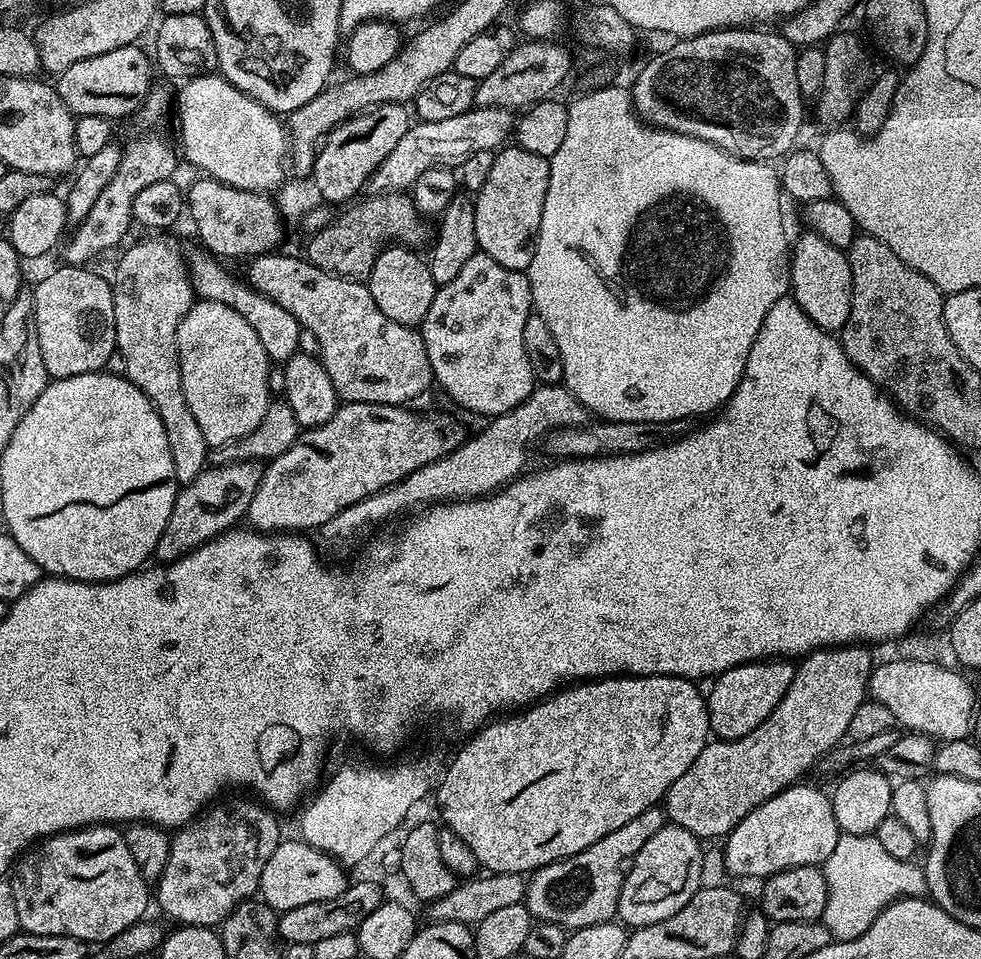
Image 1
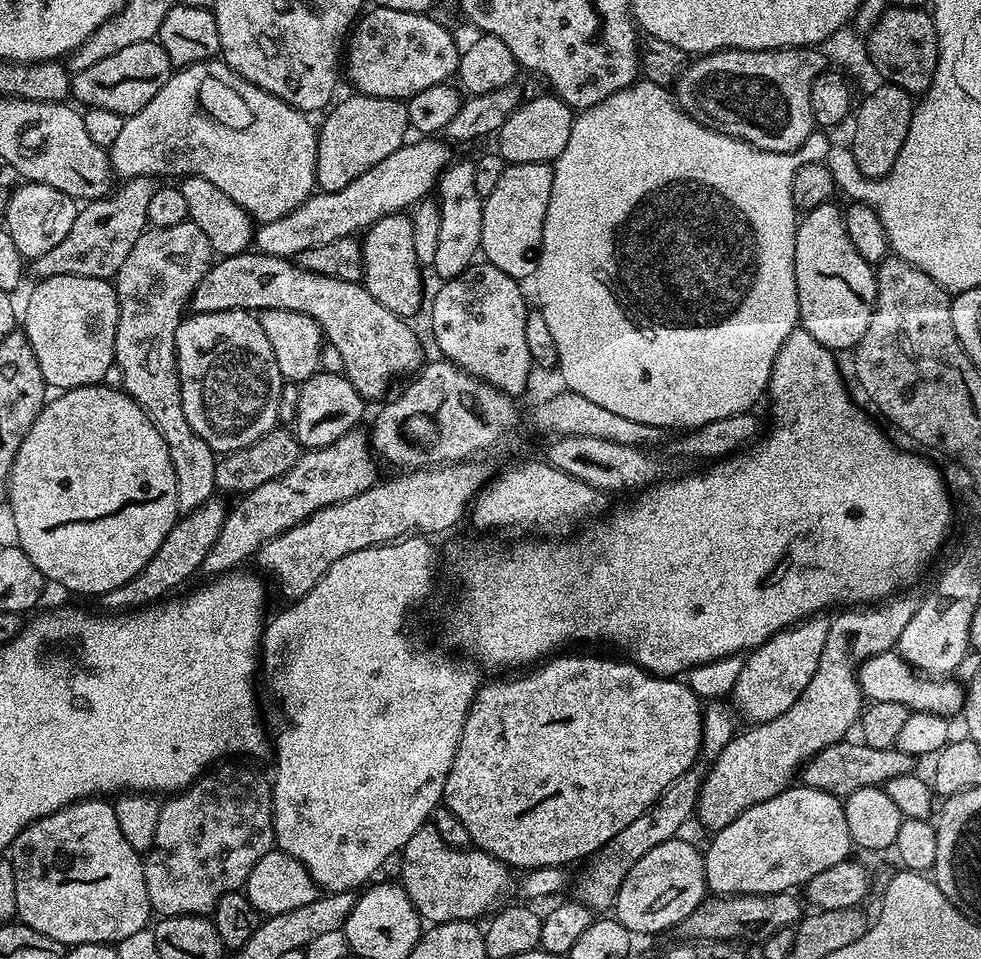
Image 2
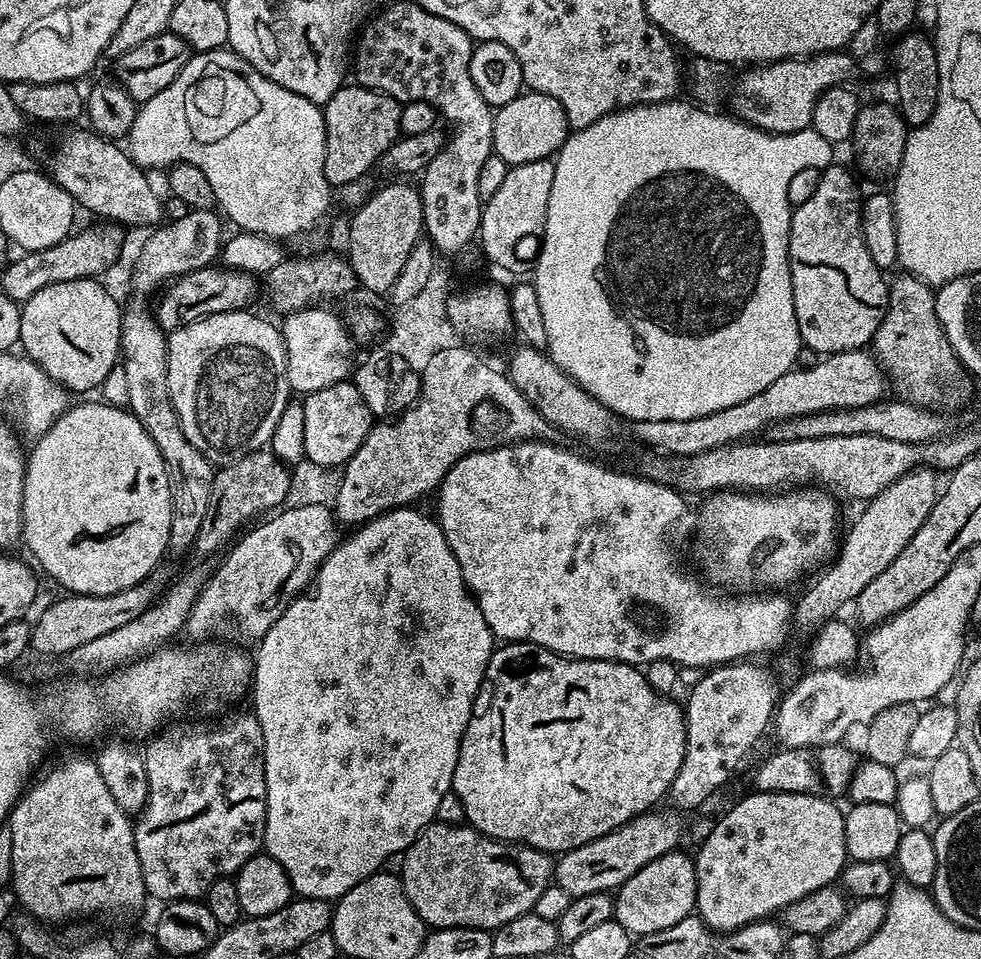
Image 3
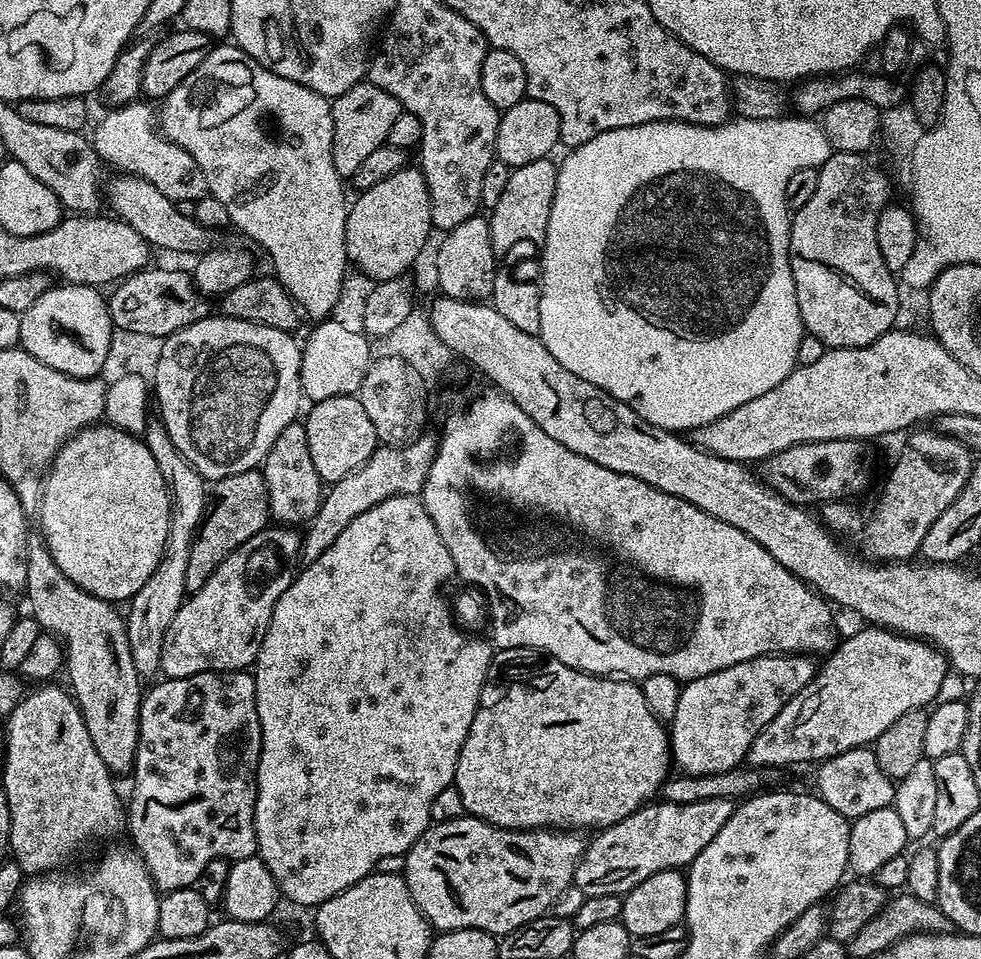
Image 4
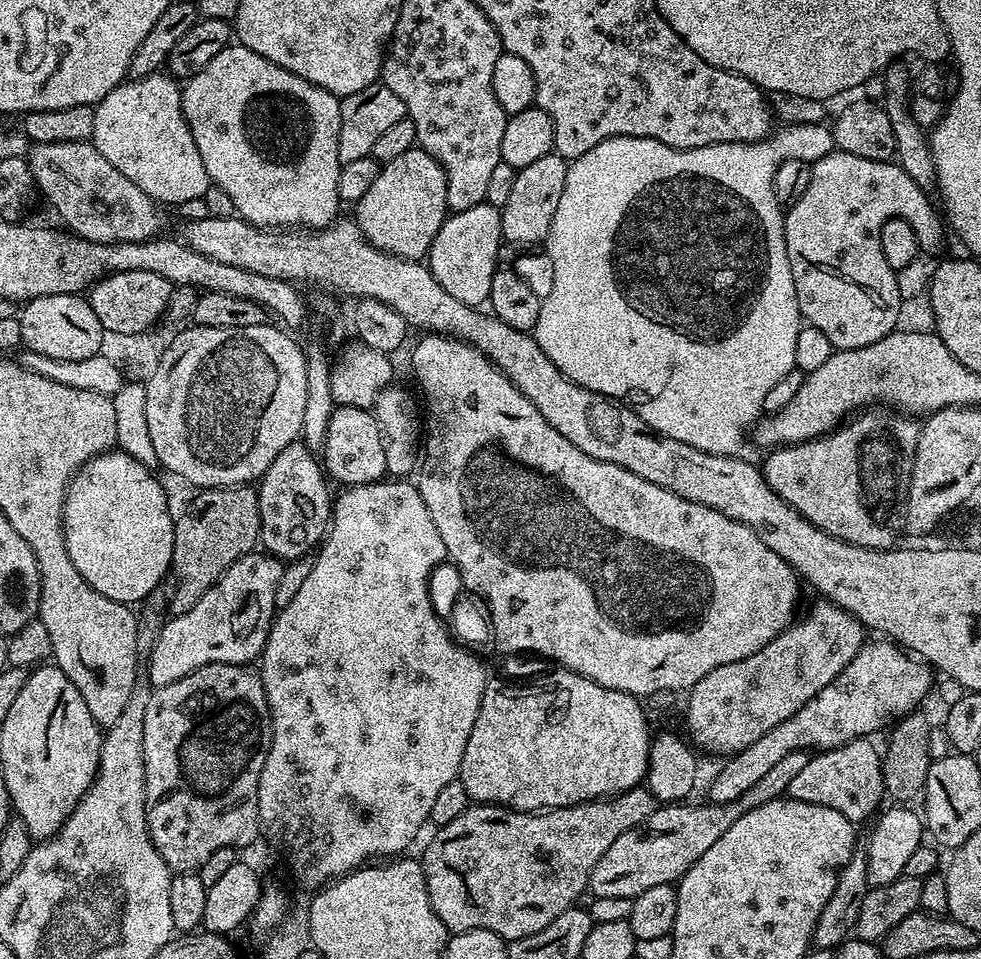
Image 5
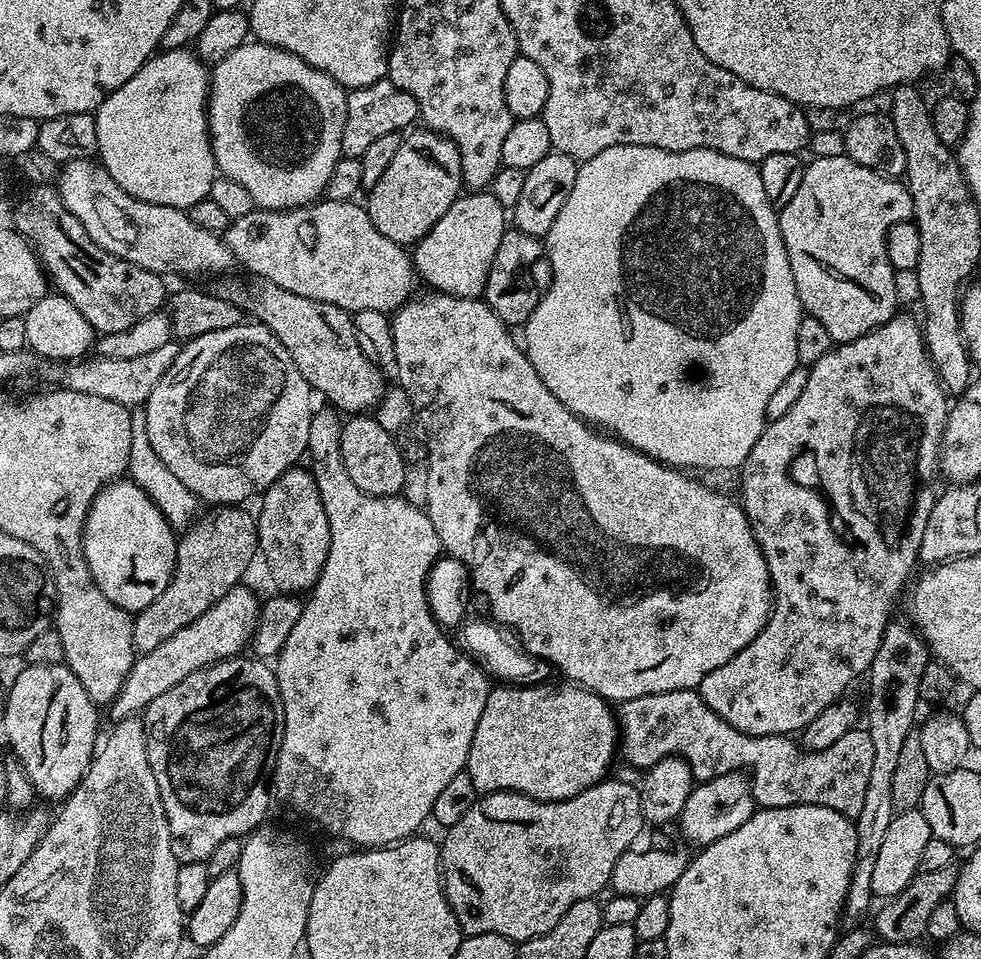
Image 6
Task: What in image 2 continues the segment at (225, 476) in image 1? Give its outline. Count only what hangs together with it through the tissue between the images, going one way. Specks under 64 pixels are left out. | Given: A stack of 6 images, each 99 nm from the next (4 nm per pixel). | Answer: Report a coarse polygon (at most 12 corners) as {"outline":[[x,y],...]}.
{"outline":[[228,508],[185,512],[130,582],[105,592],[108,610],[175,593],[204,567]]}

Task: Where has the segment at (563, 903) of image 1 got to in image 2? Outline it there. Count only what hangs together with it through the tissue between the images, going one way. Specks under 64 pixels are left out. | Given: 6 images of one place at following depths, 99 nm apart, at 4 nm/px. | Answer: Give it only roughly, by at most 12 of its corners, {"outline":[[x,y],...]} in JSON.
{"outline":[[693,766],[575,877],[604,914],[624,876],[693,819],[706,772]]}

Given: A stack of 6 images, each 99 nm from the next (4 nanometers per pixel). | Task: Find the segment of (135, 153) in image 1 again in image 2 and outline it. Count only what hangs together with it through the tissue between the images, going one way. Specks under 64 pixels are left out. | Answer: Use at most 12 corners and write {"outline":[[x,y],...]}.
{"outline":[[153,177],[87,201],[31,261],[37,281],[113,279],[147,229]]}

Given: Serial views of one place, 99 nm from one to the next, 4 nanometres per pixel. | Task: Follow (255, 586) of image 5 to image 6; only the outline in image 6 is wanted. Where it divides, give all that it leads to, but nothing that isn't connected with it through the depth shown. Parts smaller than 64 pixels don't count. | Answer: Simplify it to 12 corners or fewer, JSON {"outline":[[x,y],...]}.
{"outline":[[244,587],[133,659],[113,721],[251,645],[262,600]]}

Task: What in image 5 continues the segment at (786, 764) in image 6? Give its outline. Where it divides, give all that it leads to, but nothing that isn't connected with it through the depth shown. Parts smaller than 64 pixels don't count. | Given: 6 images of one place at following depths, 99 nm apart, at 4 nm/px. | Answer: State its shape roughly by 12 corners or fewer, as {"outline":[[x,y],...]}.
{"outline":[[871,739],[809,755],[790,782],[798,802],[873,817],[885,799]]}

